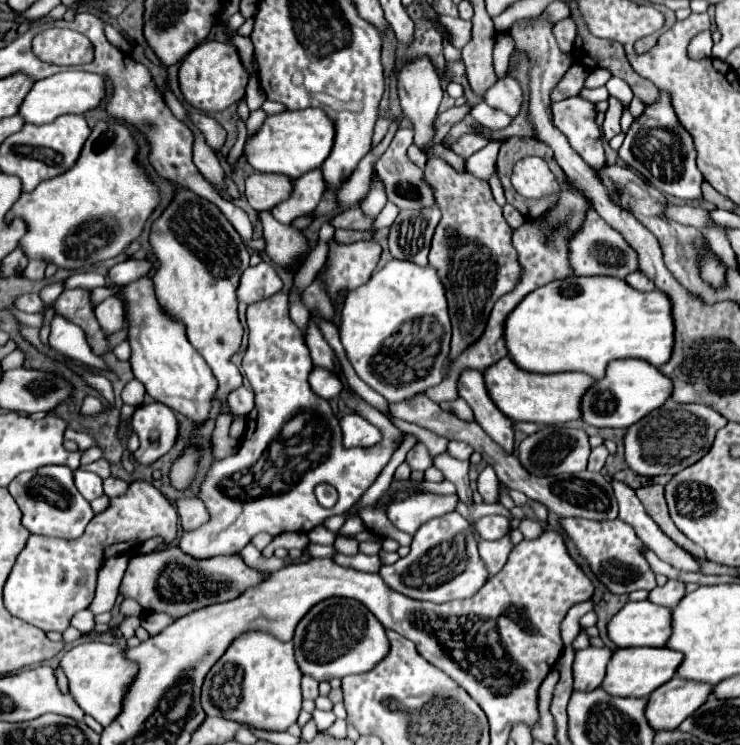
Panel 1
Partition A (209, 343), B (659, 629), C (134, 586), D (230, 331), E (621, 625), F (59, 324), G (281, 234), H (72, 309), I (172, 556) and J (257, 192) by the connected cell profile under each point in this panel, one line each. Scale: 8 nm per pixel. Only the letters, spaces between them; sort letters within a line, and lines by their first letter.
A D
B E
C I
F
G
H
J

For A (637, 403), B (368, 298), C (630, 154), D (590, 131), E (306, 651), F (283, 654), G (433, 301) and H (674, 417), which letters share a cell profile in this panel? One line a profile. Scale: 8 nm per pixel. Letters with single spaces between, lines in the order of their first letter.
A
B G
C
D
E
F
H

